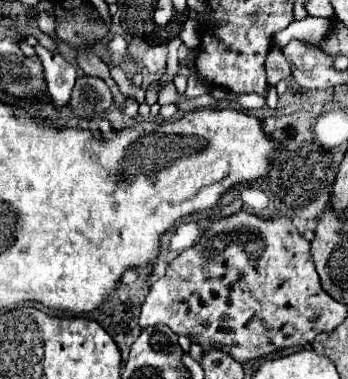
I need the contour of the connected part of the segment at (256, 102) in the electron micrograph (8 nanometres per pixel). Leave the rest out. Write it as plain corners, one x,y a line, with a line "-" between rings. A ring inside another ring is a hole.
244,94
244,96
238,98
238,104
244,110
258,110
258,108
266,106
266,98
262,98
258,94

